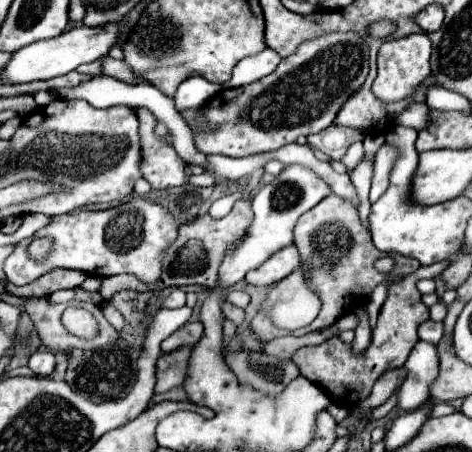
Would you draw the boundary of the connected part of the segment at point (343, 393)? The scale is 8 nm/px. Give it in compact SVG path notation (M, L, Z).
M443 261L437 265L429 265L429 267L419 267L415 273L407 275L403 281L397 281L389 287L387 301L383 303L383 307L379 311L379 321L377 321L375 329L371 331L371 343L361 355L353 353L351 343L343 343L339 337L331 337L321 345L301 347L299 351L293 353L291 361L299 367L301 375L305 375L309 381L319 385L335 405L353 407L359 401L367 399L373 389L373 383L385 371L403 367L411 349L419 341L419 337L417 337L419 323L429 319L429 309L423 305L421 293L415 287L415 283L423 277L433 279L437 273L441 273L445 269L445 265L449 265L449 263Z

